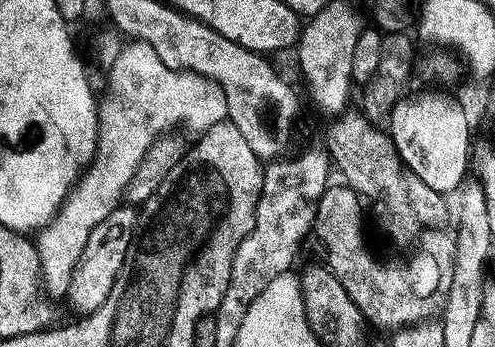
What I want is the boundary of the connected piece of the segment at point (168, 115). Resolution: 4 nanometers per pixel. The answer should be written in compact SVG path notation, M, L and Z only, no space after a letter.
M137 41L128 45L121 49L119 57L109 67L108 100L110 104L103 105L100 110L100 142L103 156L104 154L106 156L104 160L99 159L89 167L79 186L59 211L58 217L48 229L41 233L42 241L38 240L36 244L37 253L42 260L45 287L51 295L56 294L60 298L67 295L67 285L60 284L60 280L65 281L74 274L93 230L121 207L123 203L121 197L125 194L126 188L133 185L138 169L159 139L157 136L178 126L186 126L194 136L201 136L212 129L217 129L229 119L226 93L216 82L199 78L197 75L170 70L159 59L156 50L146 42Z

